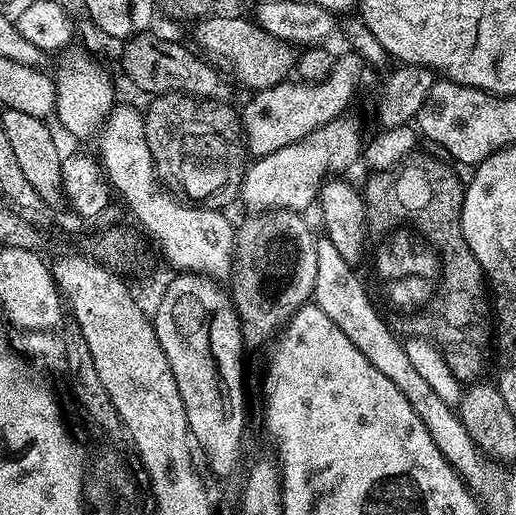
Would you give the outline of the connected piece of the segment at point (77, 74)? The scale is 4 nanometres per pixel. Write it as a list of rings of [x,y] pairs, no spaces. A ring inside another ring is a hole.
[[[73,49],[60,54],[61,62],[57,65],[57,107],[55,117],[73,137],[92,138],[98,132],[105,116],[113,109],[113,81],[109,73],[85,49]],[[69,52],[70,53],[67,53]]]

